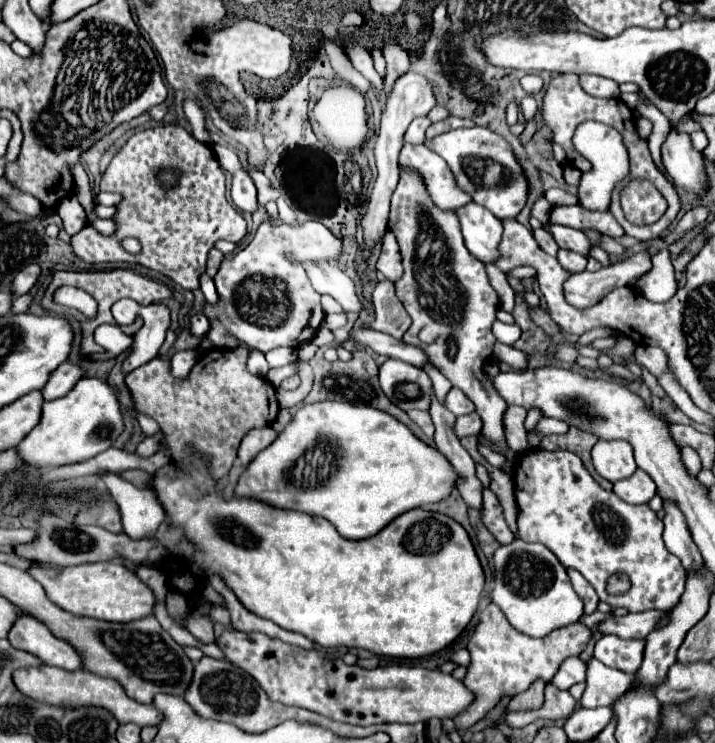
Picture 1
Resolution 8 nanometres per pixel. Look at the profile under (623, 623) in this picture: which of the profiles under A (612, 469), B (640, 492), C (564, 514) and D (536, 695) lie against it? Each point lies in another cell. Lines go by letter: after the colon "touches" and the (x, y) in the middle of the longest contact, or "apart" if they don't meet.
A: apart
B: apart
C: touches (649, 609)
D: apart

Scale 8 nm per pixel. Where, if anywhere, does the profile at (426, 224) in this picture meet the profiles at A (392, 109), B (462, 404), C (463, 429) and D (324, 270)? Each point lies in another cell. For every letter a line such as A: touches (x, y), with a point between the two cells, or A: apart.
A: touches (391, 197)
B: touches (466, 396)
C: touches (480, 420)
D: apart

